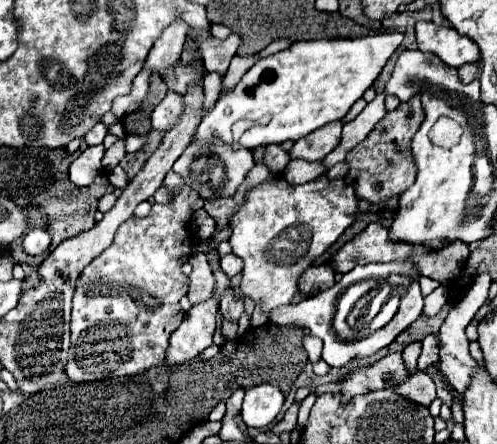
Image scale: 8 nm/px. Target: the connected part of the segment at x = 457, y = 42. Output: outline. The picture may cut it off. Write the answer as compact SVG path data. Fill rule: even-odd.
M417 22L415 24L417 44L421 52L429 52L439 56L447 66L459 68L463 64L481 62L479 48L467 36L457 34L449 26L435 26L433 22Z

